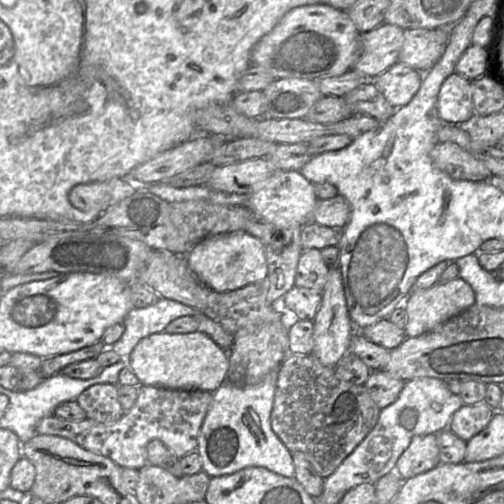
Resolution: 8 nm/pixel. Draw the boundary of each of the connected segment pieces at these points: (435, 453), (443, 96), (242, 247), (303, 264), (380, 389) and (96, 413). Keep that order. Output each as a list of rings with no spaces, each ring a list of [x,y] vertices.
[[[437,434],[417,435],[396,462],[395,472],[403,480],[433,469],[441,463]]]
[[[457,72],[442,83],[437,100],[437,113],[444,124],[465,124],[475,114],[471,81]]]
[[[245,231],[209,236],[196,244],[183,257],[195,277],[215,292],[229,292],[254,283],[262,283],[267,275],[264,246]]]
[[[302,250],[295,274],[295,286],[322,293],[329,268],[324,262],[320,250]]]
[[[373,370],[364,386],[377,406],[383,409],[398,398],[405,382],[383,370]]]
[[[118,384],[92,385],[76,401],[85,411],[86,418],[99,423],[111,424],[125,412],[119,402]]]

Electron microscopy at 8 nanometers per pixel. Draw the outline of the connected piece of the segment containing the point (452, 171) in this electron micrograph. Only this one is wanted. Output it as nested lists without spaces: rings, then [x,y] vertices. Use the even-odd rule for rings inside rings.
[[[437,143],[430,153],[435,166],[453,179],[488,181],[490,170],[483,162],[455,143]]]

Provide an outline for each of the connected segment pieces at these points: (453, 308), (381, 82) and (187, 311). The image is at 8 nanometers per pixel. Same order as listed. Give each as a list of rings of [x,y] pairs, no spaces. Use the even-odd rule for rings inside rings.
[[[460,277],[447,283],[436,283],[429,289],[410,292],[403,302],[407,313],[404,331],[408,337],[420,336],[460,314],[474,303],[475,294],[472,287]]]
[[[397,62],[372,81],[395,109],[407,105],[419,90],[424,73]]]
[[[160,298],[156,303],[143,308],[133,307],[124,319],[125,331],[121,338],[111,347],[107,347],[106,349],[111,348],[121,358],[127,358],[141,339],[154,333],[163,332],[166,326],[174,319],[181,316],[192,316],[199,313],[202,312],[188,305],[167,298]]]

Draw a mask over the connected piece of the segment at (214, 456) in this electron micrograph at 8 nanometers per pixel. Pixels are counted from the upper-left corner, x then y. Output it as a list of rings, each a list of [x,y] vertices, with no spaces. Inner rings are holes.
[[[279,369],[270,371],[259,383],[236,386],[223,383],[213,394],[213,400],[198,435],[198,452],[202,471],[210,478],[235,473],[246,467],[263,467],[279,475],[293,478],[295,468],[292,453],[286,448],[271,427],[271,412]]]

